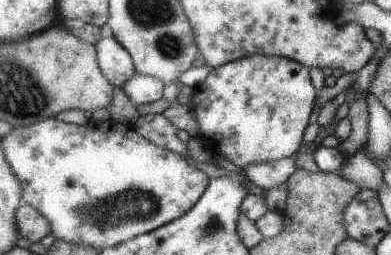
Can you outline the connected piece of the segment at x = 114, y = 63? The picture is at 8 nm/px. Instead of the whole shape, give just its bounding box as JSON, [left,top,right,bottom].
[96,31,137,89]

